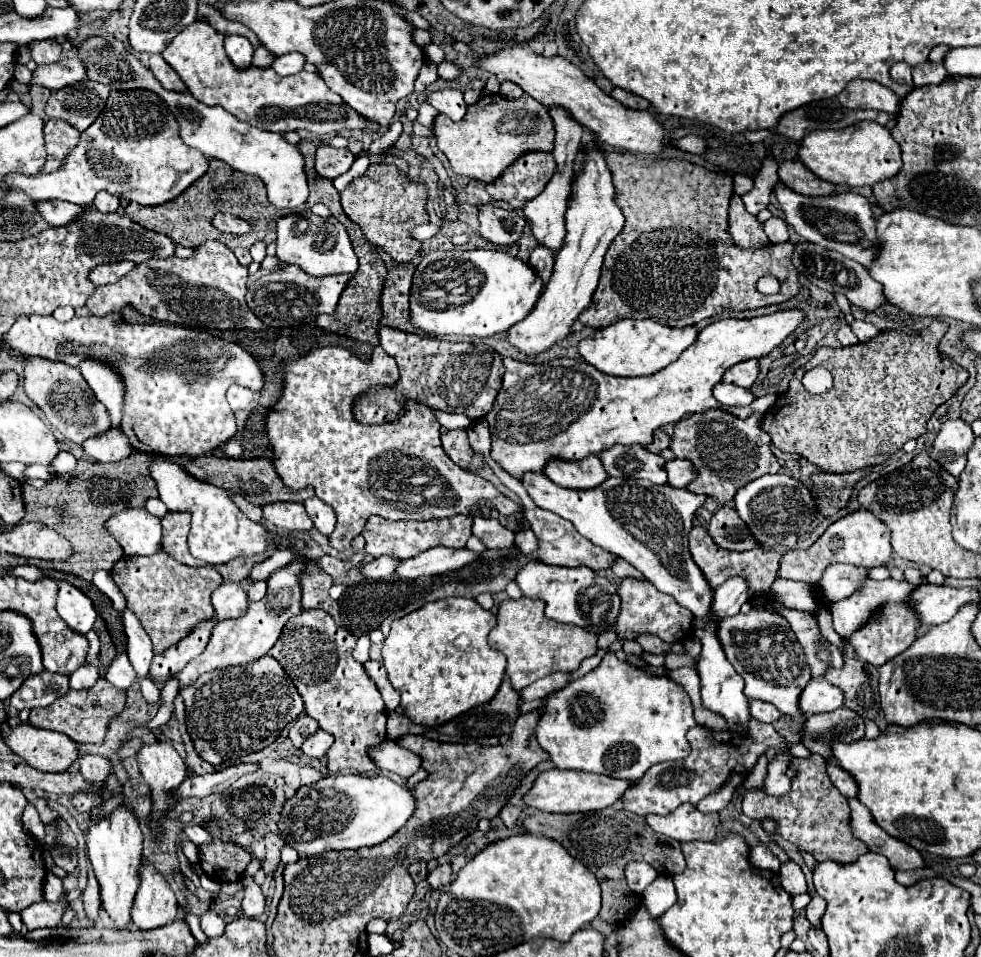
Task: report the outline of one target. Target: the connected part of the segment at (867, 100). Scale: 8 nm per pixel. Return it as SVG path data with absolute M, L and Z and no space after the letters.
M866 79L850 81L838 95L838 101L850 109L876 109L884 113L898 113L900 105L900 97L896 93L876 81Z

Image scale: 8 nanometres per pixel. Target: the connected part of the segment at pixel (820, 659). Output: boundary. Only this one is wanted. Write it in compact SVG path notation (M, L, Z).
M780 607L778 611L788 619L792 631L796 633L814 679L822 677L830 667L840 669L844 665L844 657L842 657L840 649L822 637L818 623L816 623L816 617L812 613L784 609L784 607Z

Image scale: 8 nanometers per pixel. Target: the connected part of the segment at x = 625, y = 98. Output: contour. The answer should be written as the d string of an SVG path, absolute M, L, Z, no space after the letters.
M614 87L610 95L612 95L616 101L620 101L622 105L630 107L630 109L648 109L648 107L650 107L650 103L648 103L646 99L640 99L638 95L634 95L634 93L626 91L626 89L618 89L618 87Z

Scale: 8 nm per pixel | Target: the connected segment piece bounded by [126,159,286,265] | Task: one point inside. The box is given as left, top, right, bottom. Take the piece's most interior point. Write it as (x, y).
(187, 220)

